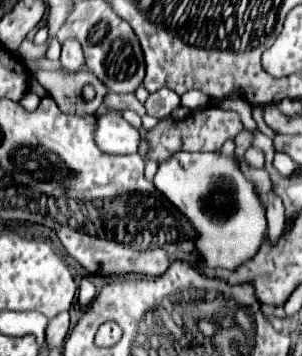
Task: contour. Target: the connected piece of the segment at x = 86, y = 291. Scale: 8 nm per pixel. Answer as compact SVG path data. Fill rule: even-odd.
M82 277L79 284L78 300L82 306L88 305L96 295L96 289L88 277Z

